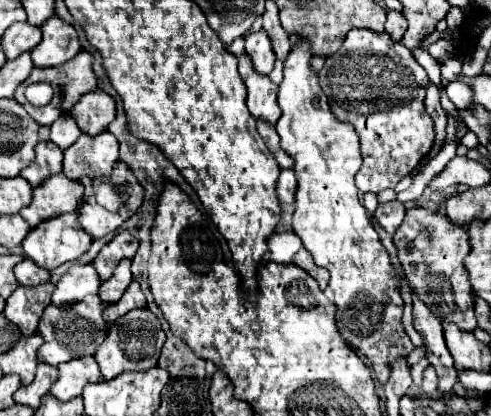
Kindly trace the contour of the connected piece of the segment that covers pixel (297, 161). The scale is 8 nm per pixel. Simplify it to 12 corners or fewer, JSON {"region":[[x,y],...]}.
{"region":[[284,60],[276,122],[298,180],[292,230],[330,272],[342,338],[376,378],[414,344],[354,176],[360,138]]}

